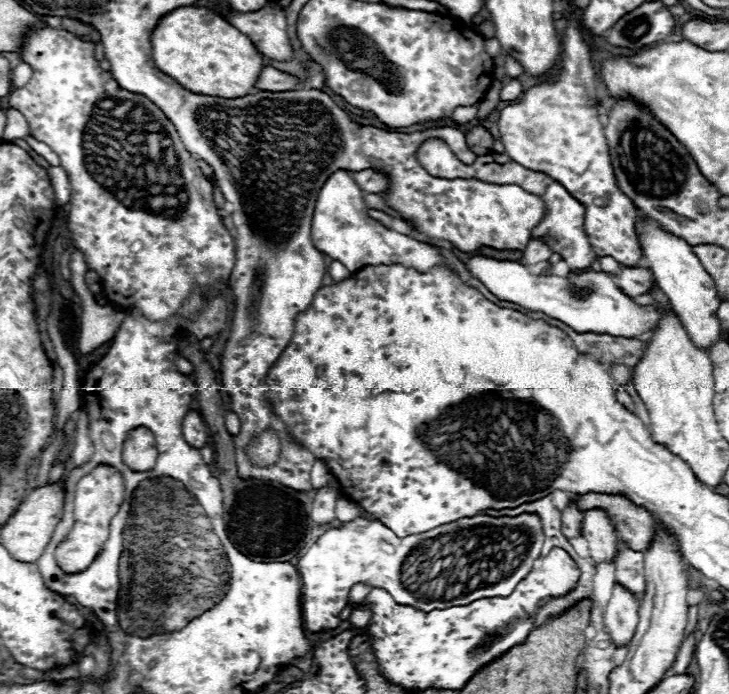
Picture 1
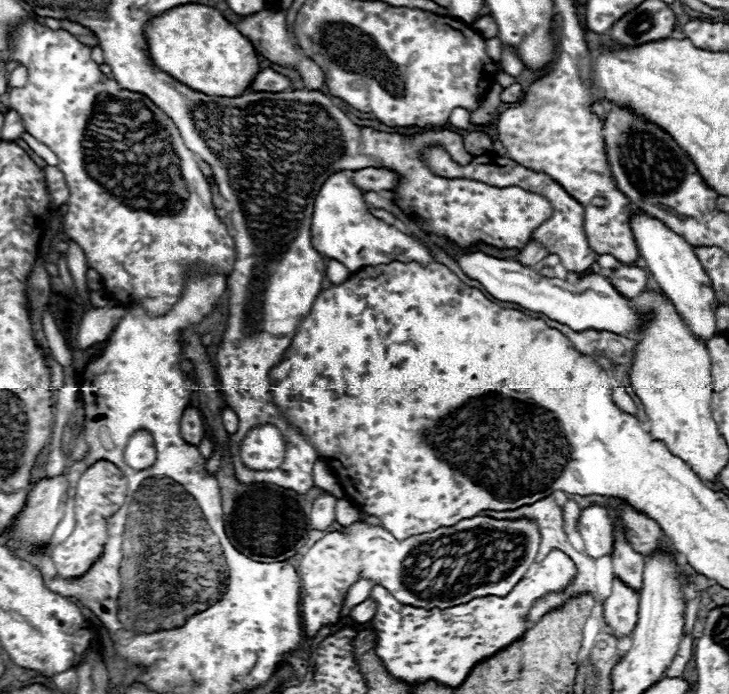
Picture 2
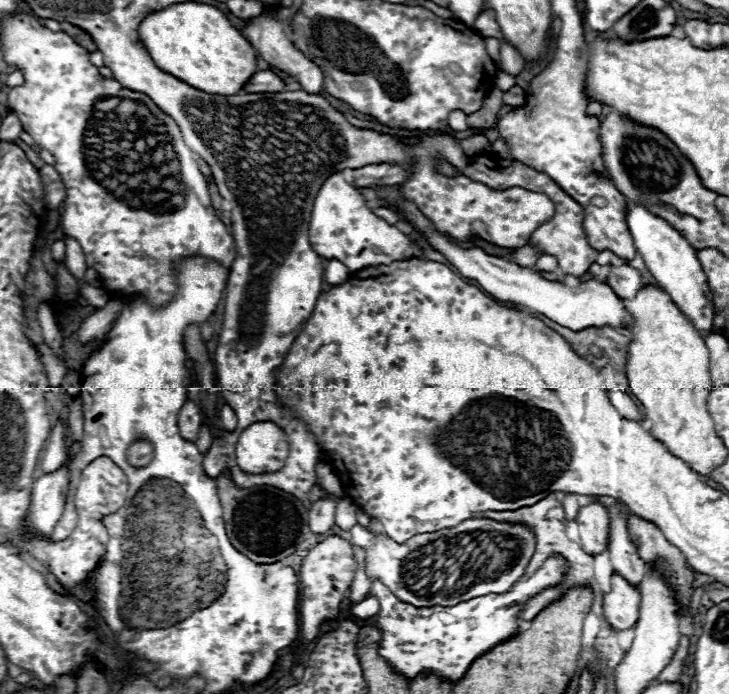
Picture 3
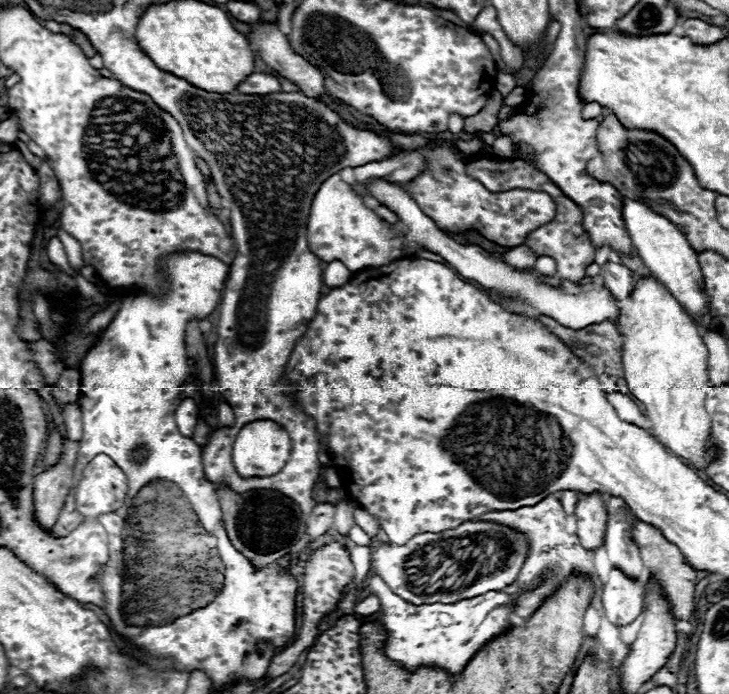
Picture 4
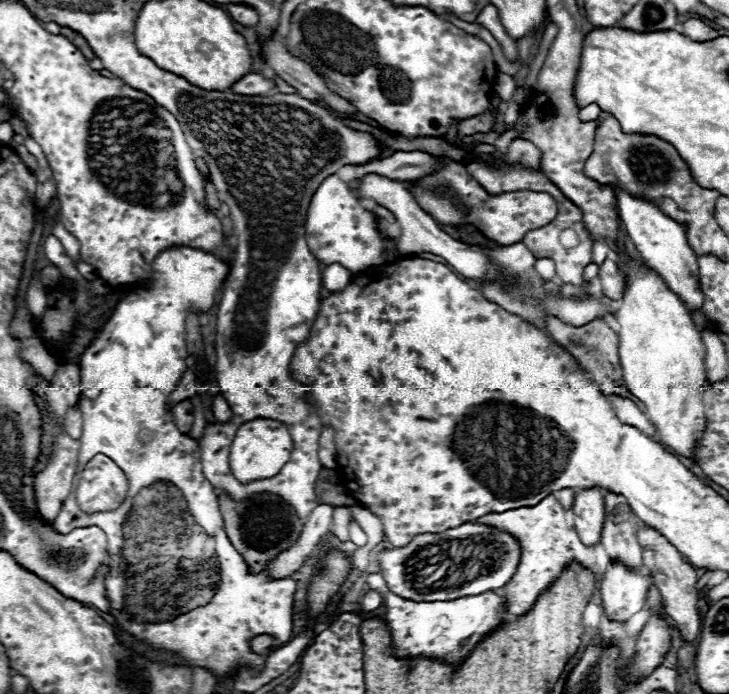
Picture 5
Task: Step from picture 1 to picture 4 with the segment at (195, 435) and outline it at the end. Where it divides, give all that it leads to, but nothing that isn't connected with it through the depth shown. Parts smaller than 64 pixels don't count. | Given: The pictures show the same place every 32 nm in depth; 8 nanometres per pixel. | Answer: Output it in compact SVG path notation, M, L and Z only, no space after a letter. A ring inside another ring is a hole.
M186 398L180 402L180 406L176 408L174 416L176 416L176 426L180 430L180 434L192 438L192 432L194 432L194 426L196 426L196 404L192 398Z

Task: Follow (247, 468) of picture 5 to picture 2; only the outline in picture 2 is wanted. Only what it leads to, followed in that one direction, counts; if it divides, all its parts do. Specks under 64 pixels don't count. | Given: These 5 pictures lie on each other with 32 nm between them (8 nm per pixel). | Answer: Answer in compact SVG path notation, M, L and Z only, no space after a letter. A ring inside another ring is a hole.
M254 426L244 436L239 454L243 464L250 469L274 470L284 462L286 442L276 426Z

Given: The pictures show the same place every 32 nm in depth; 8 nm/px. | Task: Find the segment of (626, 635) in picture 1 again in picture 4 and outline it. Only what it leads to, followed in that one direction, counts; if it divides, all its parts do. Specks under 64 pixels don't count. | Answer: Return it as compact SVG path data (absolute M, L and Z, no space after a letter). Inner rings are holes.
M612 568L602 590L606 618L620 626L632 622L642 612L644 586L646 580L628 580L628 576L620 568Z

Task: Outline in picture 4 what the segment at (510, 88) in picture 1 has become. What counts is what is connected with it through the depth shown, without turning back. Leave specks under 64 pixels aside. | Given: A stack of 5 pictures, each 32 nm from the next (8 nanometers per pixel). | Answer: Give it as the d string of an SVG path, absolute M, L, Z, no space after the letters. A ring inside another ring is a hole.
M516 86L516 88L510 92L510 96L504 100L504 104L508 104L508 106L522 106L524 102L526 102L526 90L520 88L520 86Z

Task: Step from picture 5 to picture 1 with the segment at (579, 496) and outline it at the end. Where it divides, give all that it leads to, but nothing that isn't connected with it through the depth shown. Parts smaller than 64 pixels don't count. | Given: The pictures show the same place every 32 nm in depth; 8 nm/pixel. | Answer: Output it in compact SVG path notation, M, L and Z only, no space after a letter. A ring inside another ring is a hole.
M592 508L584 510L582 518L582 538L588 542L590 556L600 562L600 560L612 560L616 556L616 548L624 546L614 532L612 520L602 508Z

